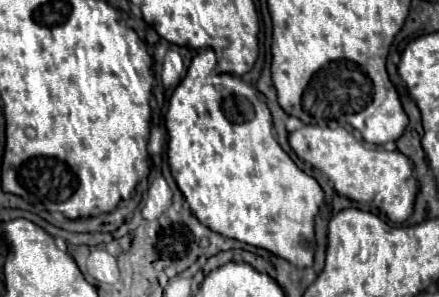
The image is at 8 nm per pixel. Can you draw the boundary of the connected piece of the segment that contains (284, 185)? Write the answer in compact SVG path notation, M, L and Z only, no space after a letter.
M205 49L203 53L193 57L185 77L169 99L165 127L169 135L167 161L171 175L175 177L177 187L181 189L199 223L207 225L211 231L223 237L261 247L295 267L313 265L313 219L323 201L323 191L319 183L313 177L305 175L273 139L271 113L267 105L257 97L257 89L233 75L215 71L213 49Z

